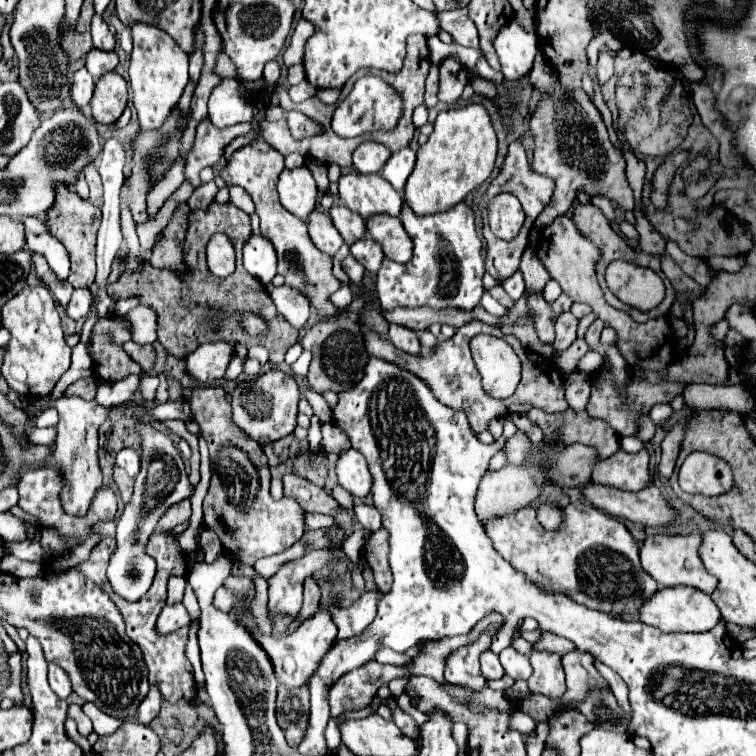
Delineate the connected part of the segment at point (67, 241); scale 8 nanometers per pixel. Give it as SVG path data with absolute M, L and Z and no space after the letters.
M66 186L56 188L56 200L54 200L52 208L48 208L48 212L44 212L44 222L46 222L48 234L58 238L70 256L72 272L70 272L68 282L74 284L74 288L90 288L94 282L94 274L96 274L94 248L96 248L96 232L100 226L100 210L80 198L68 198L66 194L62 196L60 194L62 188L66 188Z

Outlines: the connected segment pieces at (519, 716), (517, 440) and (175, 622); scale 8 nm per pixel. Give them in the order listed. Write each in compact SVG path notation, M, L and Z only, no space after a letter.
M516 710L516 714L512 714L512 728L518 728L522 734L536 732L536 724L532 724L530 722L530 716L526 716L520 710Z
M518 430L504 446L504 452L506 452L510 464L520 464L526 458L528 450L530 450L530 438L522 430Z
M182 603L175 605L165 605L158 617L156 626L160 634L168 634L174 632L182 626L190 624L190 616Z

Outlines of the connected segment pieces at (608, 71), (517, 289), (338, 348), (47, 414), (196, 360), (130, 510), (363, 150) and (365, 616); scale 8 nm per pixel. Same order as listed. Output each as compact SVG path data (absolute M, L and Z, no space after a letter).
M600 52L598 62L602 62L602 68L600 68L600 72L598 72L598 80L600 80L600 84L604 84L604 82L608 82L608 80L612 78L612 74L614 74L614 56L608 54L608 52Z
M517 270L510 278L504 280L502 287L508 291L513 300L518 300L525 291L525 282L520 270Z
M348 282L354 298L352 304L342 308L334 318L322 320L316 326L312 326L304 338L300 340L304 350L312 350L312 362L310 362L310 370L308 370L308 382L312 386L314 392L344 392L354 388L362 376L364 376L364 368L368 364L368 352L364 346L364 334L360 330L360 312L366 306L366 300L362 296L364 286L362 284L354 284Z
M48 408L48 410L44 410L44 412L38 412L34 420L36 420L36 426L38 426L38 428L56 426L56 424L58 424L58 412L56 412L56 408Z
M226 342L200 344L186 358L186 374L196 384L210 384L224 376L234 350Z
M144 414L136 416L136 432L140 434L142 440L142 470L136 476L136 486L134 486L134 496L130 504L126 504L122 518L118 520L116 528L116 542L118 548L112 554L112 560L108 564L108 580L114 588L116 594L124 596L126 600L138 600L144 596L152 584L154 572L156 572L156 562L146 556L146 542L150 534L154 532L160 516L176 502L190 498L192 488L188 482L188 470L184 466L184 460L174 444L174 440L160 430L160 424L156 420L146 418Z
M362 142L356 150L354 150L354 168L362 174L372 174L372 172L380 172L386 164L386 160L390 158L392 152L388 152L388 148L384 148L378 142Z
M366 592L352 606L334 608L332 616L338 626L338 638L352 638L362 634L376 618L378 598L380 598L380 592Z

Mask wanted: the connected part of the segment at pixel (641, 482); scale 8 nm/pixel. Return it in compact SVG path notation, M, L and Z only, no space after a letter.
M620 448L616 454L596 464L592 482L632 492L644 490L652 482L650 452L642 450L638 454L628 454Z

